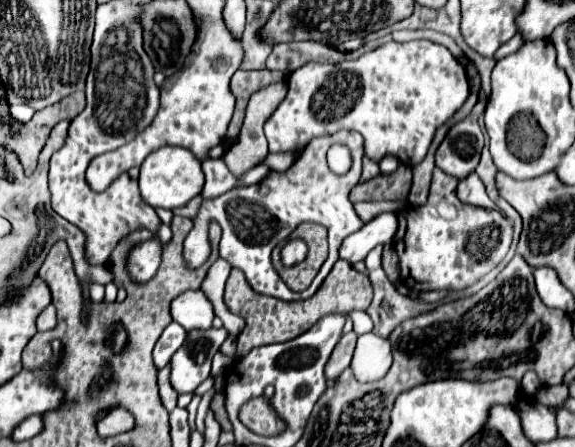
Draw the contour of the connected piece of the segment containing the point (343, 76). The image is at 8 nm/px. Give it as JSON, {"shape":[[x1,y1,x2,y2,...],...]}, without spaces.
{"shape":[[389,41,381,47,377,47,375,51,369,51,365,55,361,55,355,61,343,61,343,63,307,63,299,69,295,69,289,77,287,77,287,95,285,99,279,103,279,107,271,113,271,117,265,121,265,137,269,141,269,151,271,153,299,153,313,137,321,137,321,135,333,135,339,129,353,129,359,131,365,137,365,155,373,161,379,161,385,155,395,155,401,163,413,167,417,163,423,161,423,157,427,155,427,149,433,141,435,129,439,125,443,125,467,99,467,91,469,91,469,83,467,83,467,75,465,75,465,67,449,53,447,47,431,43,431,41,409,41,409,43,397,43,397,41]]}

